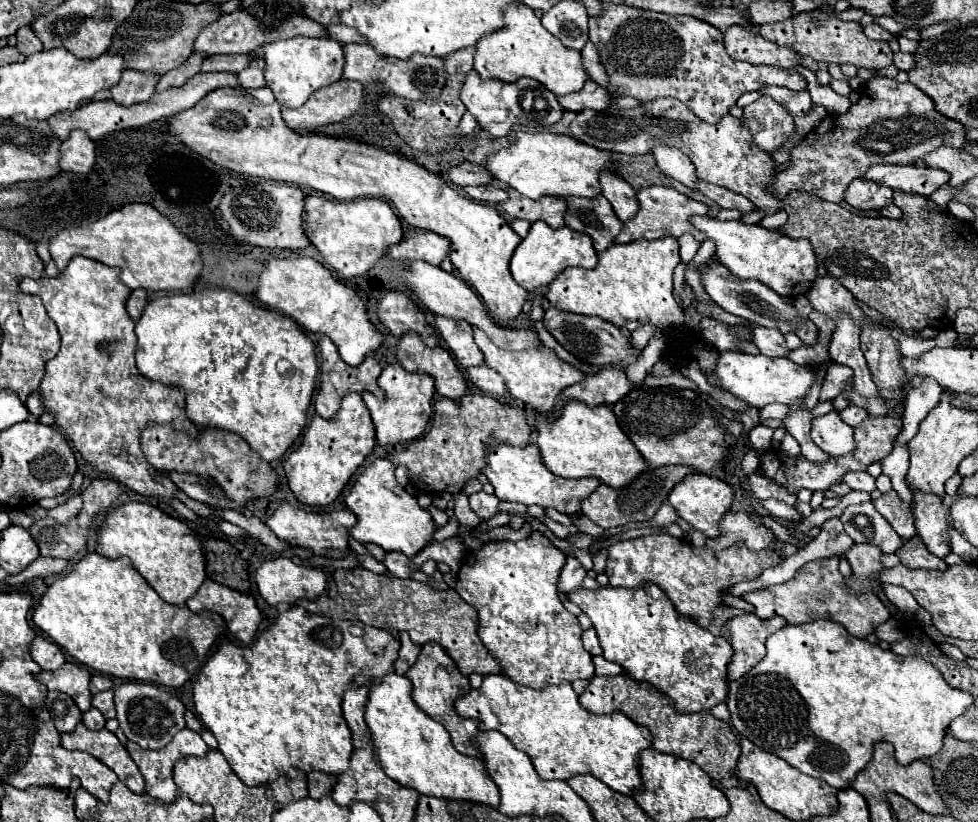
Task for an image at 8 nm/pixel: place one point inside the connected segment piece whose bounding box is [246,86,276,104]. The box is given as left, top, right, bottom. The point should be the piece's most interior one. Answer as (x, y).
(264, 94)

